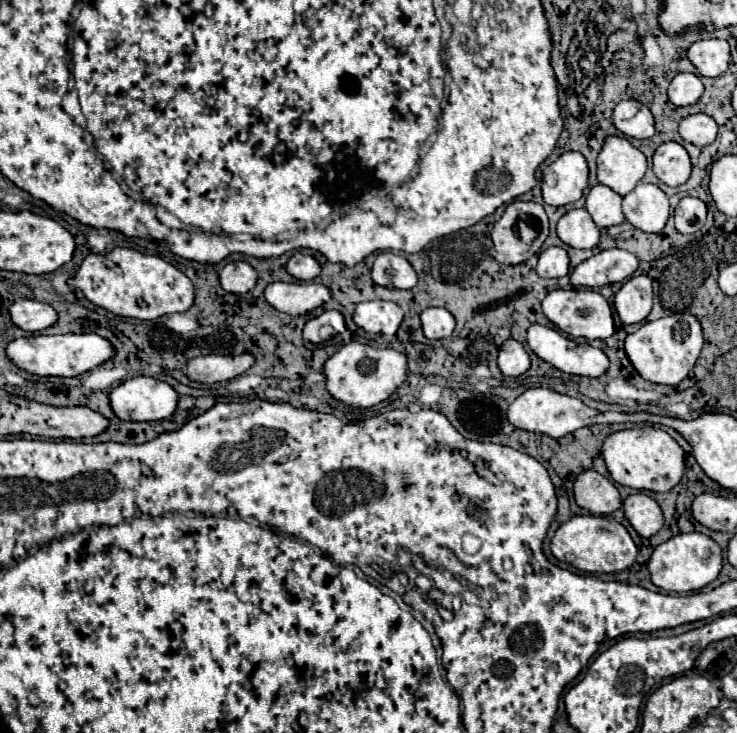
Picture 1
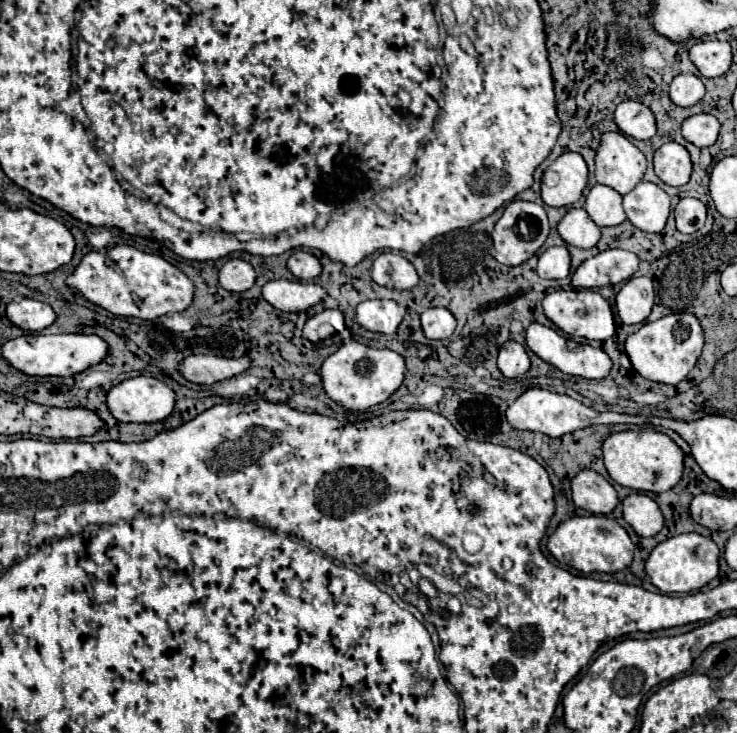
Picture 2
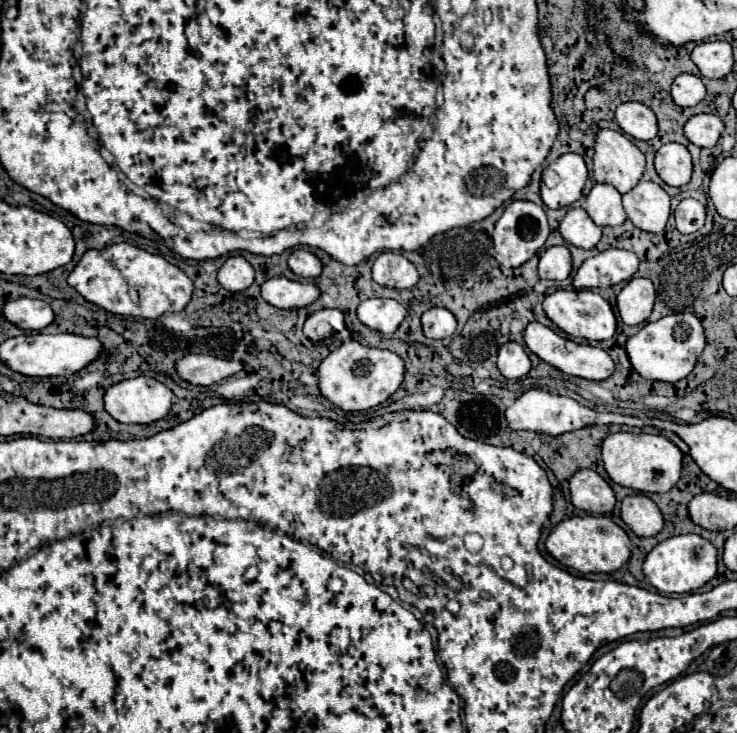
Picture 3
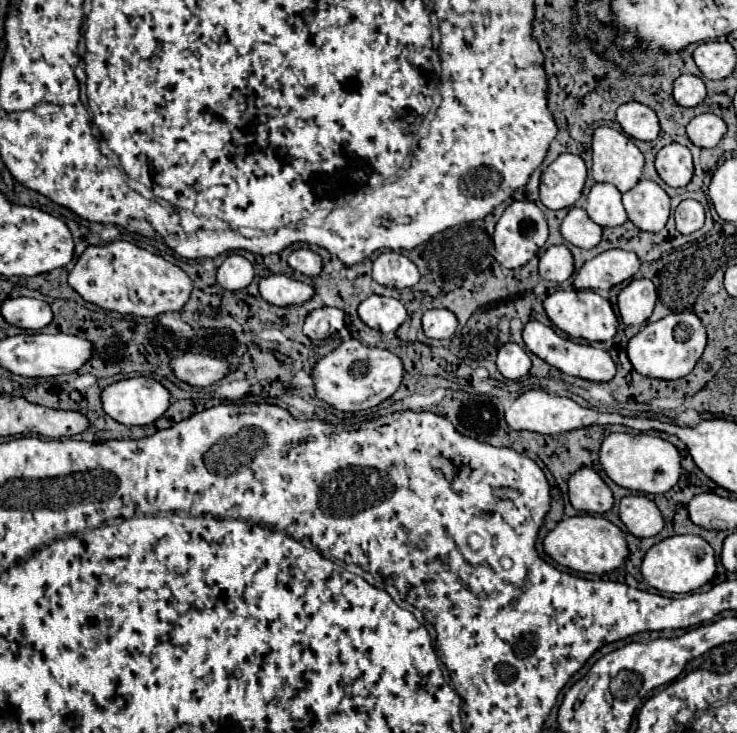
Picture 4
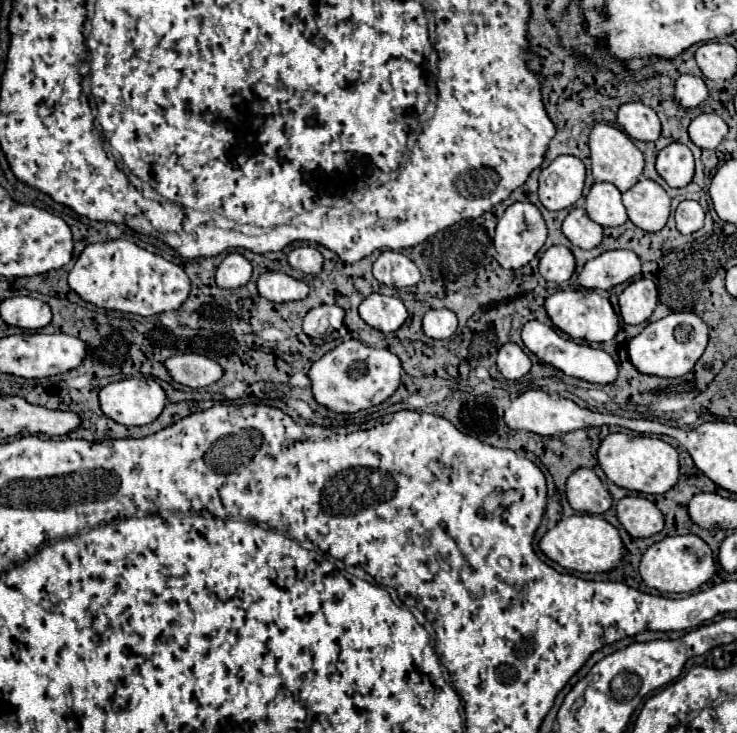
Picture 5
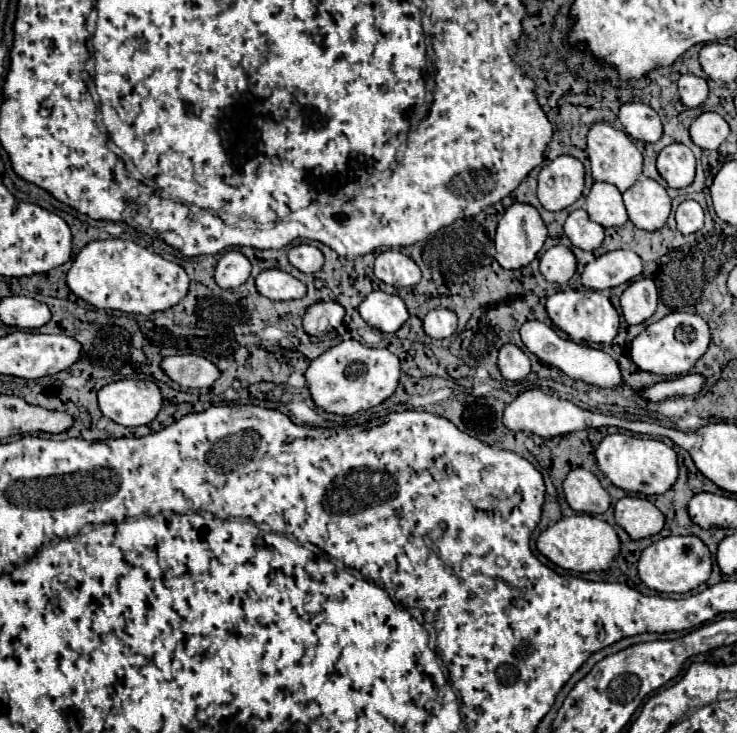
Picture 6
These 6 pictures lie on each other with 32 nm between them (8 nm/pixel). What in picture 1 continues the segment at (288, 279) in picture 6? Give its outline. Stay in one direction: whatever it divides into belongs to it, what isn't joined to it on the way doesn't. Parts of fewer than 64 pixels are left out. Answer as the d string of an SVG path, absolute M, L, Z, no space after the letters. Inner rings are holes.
M272 282L264 296L276 310L300 316L322 306L330 298L330 290L320 282Z

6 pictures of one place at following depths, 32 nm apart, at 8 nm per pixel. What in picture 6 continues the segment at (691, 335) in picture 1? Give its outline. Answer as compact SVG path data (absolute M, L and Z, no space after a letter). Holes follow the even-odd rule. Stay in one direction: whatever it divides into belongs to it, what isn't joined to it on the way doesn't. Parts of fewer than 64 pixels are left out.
M672 312L662 320L646 326L646 330L632 340L630 358L640 370L660 376L680 376L686 374L694 366L694 362L706 352L710 340L710 328L700 316L688 312Z

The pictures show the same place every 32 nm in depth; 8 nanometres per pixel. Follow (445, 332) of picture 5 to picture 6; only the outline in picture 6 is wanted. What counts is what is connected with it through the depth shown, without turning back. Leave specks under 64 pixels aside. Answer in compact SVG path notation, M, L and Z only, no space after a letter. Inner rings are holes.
M438 308L438 310L430 310L424 318L424 332L430 338L448 338L456 332L456 312L448 310L448 308Z

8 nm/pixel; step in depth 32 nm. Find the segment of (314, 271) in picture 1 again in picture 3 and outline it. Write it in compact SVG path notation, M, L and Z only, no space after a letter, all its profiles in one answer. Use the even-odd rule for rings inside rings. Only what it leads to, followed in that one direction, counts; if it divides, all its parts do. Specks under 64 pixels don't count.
M296 250L288 258L288 266L294 274L304 276L304 278L316 278L322 272L322 262L316 254L310 250Z

